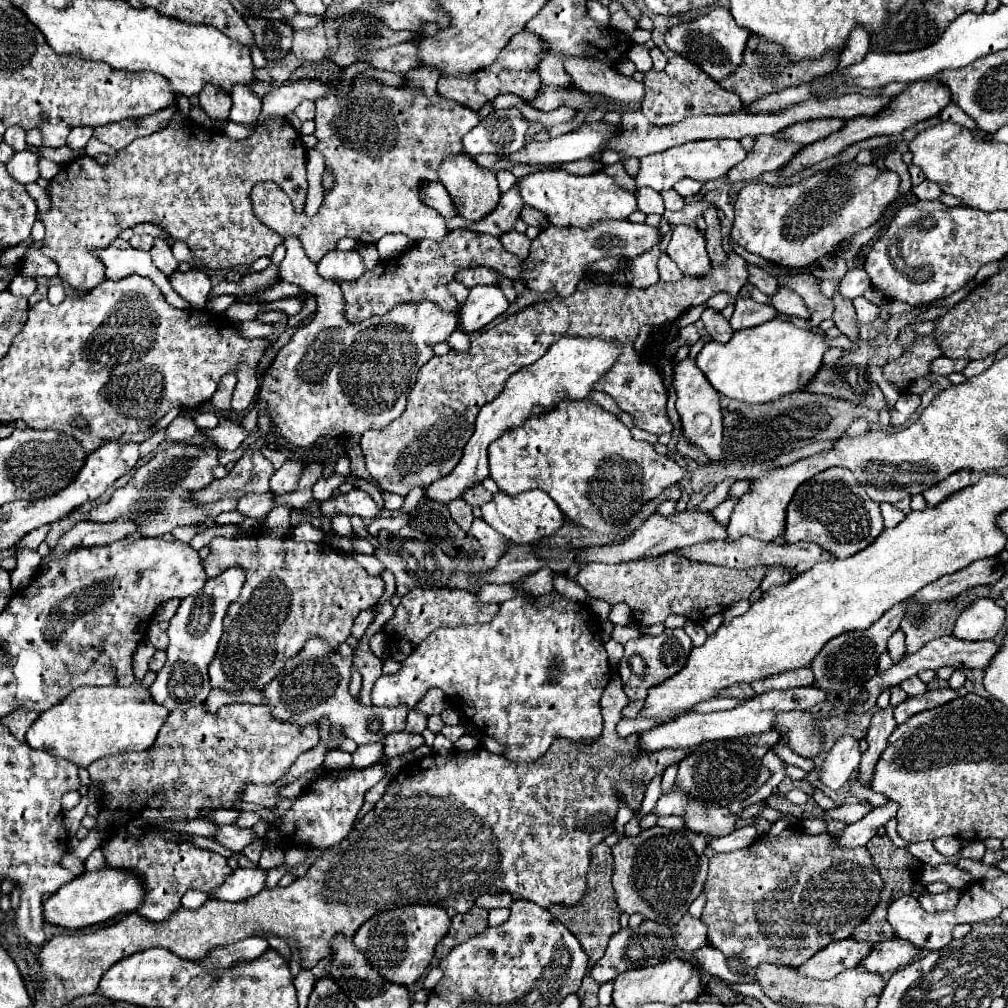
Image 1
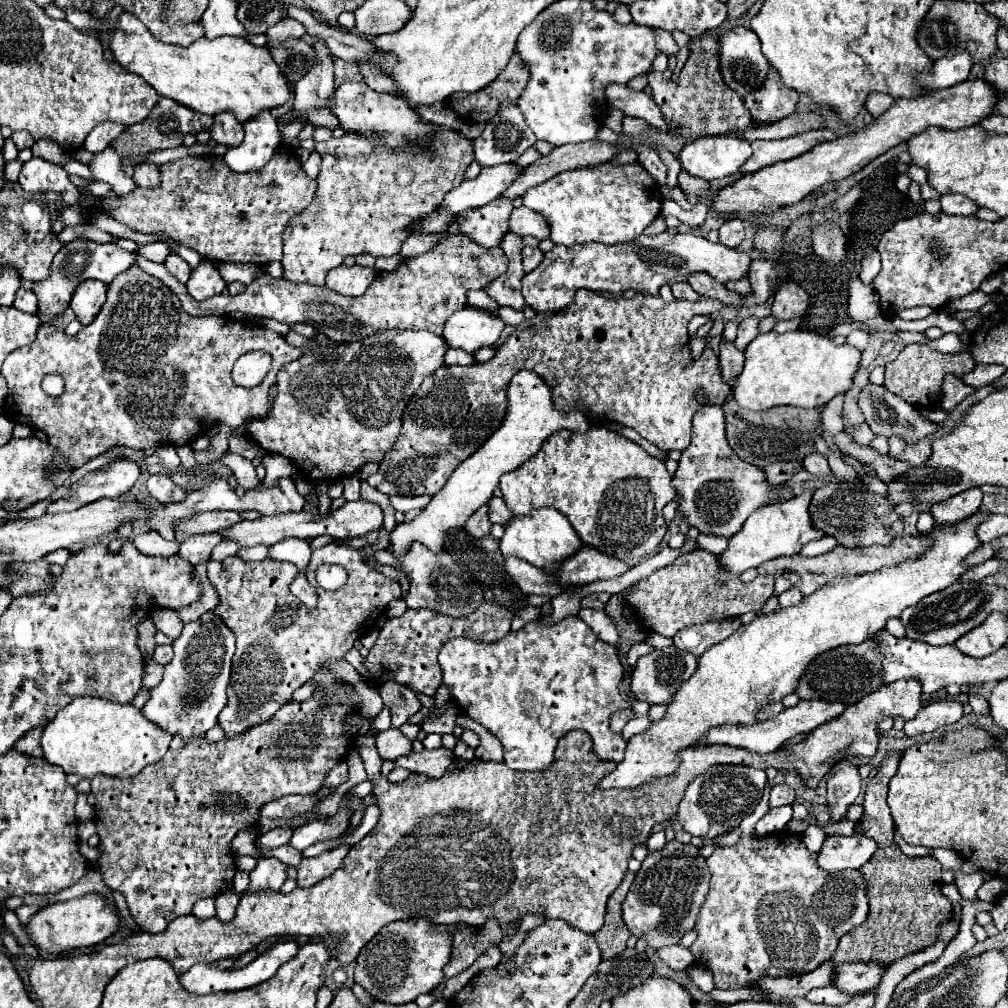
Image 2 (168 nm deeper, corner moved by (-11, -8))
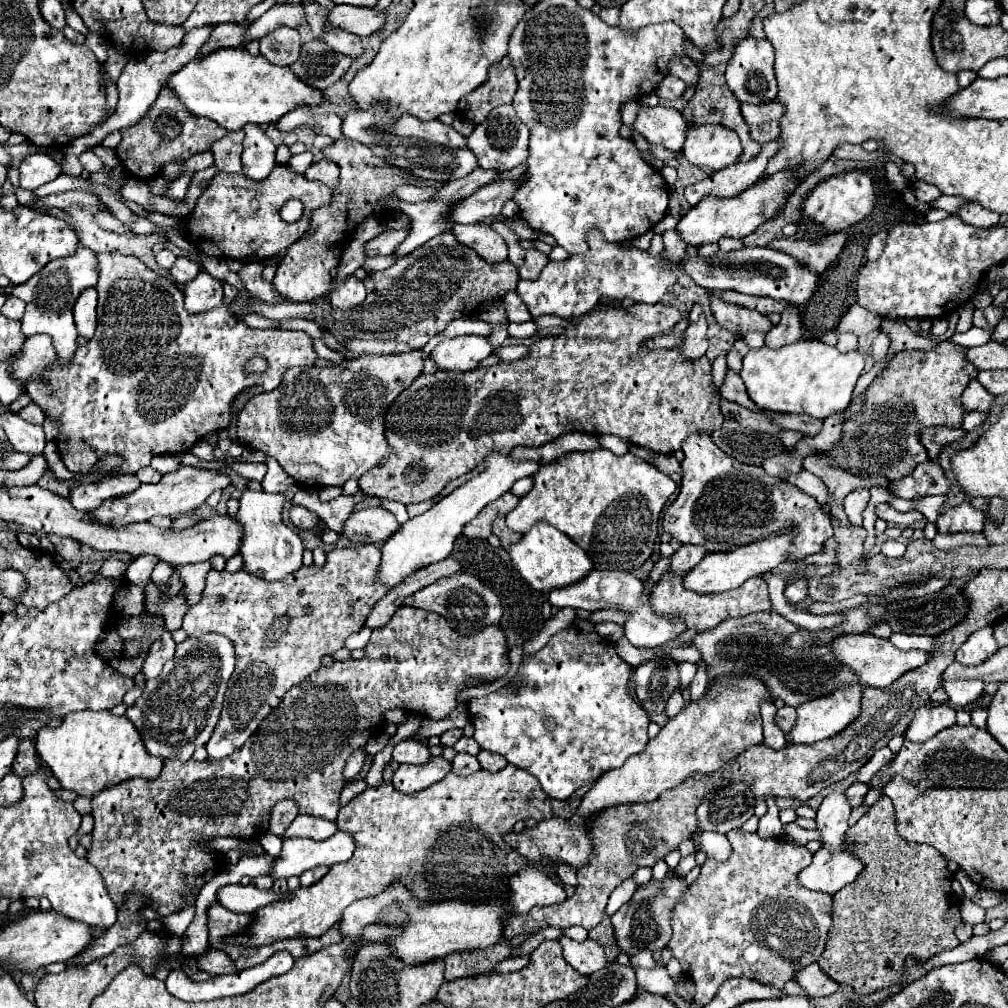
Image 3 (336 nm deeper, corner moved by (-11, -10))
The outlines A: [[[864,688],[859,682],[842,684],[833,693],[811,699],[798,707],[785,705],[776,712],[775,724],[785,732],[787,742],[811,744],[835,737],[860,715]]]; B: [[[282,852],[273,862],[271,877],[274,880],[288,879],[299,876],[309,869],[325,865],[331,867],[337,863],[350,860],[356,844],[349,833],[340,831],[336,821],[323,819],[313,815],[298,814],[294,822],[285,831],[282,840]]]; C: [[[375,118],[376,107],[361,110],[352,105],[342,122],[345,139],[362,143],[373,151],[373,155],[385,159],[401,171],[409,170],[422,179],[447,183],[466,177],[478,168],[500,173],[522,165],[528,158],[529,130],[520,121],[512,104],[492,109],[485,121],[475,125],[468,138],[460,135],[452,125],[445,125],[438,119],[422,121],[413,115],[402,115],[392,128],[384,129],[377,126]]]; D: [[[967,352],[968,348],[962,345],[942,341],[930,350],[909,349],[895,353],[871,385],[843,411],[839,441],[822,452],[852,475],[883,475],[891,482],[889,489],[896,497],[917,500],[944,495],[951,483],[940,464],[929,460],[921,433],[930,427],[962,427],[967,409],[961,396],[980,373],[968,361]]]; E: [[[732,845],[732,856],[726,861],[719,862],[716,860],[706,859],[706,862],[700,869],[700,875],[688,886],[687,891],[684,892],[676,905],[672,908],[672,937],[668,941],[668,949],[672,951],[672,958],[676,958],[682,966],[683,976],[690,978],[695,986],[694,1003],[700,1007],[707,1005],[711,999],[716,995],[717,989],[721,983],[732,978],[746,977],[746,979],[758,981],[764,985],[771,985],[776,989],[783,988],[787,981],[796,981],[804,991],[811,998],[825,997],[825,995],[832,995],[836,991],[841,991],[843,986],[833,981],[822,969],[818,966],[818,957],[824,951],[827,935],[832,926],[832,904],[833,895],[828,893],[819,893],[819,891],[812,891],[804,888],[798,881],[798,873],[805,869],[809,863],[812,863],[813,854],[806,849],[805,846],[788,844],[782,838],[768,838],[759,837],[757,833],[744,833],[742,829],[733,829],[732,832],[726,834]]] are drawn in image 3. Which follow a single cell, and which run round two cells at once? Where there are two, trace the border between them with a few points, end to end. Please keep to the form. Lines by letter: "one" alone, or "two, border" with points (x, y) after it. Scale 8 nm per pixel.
A: two, border (795, 708), (796, 720), (792, 728), (785, 733)
B: two, border (339, 830), (322, 839), (298, 835), (285, 836), (283, 838)
C: two, border (467, 138), (467, 146), (476, 158), (479, 167)
D: two, border (928, 460), (918, 464), (900, 479), (891, 482)
E: two, border (815, 962), (800, 968), (791, 979)

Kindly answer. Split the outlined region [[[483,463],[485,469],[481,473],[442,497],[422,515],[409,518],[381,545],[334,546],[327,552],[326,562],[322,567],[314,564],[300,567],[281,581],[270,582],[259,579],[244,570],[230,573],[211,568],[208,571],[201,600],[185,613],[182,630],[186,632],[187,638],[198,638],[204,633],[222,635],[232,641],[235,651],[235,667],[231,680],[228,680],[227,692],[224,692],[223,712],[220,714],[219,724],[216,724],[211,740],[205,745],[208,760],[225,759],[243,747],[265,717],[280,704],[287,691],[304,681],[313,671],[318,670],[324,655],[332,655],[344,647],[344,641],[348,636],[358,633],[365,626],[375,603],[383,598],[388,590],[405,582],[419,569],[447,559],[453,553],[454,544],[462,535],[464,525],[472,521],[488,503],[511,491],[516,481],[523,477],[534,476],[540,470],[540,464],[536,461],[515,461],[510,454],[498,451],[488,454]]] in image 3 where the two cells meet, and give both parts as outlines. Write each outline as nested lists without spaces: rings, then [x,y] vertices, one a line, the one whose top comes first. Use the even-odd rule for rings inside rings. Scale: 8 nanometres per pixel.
[[[494,451],[484,459],[485,469],[461,487],[442,497],[431,509],[411,517],[401,524],[399,530],[381,544],[381,561],[378,566],[380,583],[389,590],[405,582],[413,573],[426,566],[447,559],[453,553],[454,544],[467,525],[488,503],[512,490],[516,481],[523,477],[534,476],[540,470],[540,464],[531,460],[514,460],[510,454]]]
[[[355,544],[351,547],[334,546],[327,552],[322,567],[314,564],[300,567],[281,581],[259,579],[244,570],[230,573],[211,568],[208,571],[201,600],[185,613],[182,630],[187,638],[198,638],[204,633],[222,635],[232,641],[235,651],[235,667],[231,680],[228,680],[227,692],[224,692],[223,712],[211,740],[205,745],[208,760],[225,759],[243,747],[265,717],[280,704],[287,691],[318,670],[324,655],[332,655],[344,647],[348,636],[358,633],[365,626],[375,603],[389,590],[378,578],[380,561],[380,545]]]

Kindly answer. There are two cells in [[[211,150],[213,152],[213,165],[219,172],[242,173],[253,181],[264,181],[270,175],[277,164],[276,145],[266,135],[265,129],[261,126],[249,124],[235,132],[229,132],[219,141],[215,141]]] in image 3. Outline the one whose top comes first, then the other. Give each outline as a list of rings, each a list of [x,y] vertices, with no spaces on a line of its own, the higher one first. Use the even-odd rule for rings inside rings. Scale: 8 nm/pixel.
[[[261,126],[243,127],[245,137],[241,156],[241,173],[253,181],[264,181],[277,164],[276,145]]]
[[[239,129],[227,133],[212,145],[213,165],[218,167],[219,172],[236,174],[242,171],[241,156],[244,137],[244,130]]]

